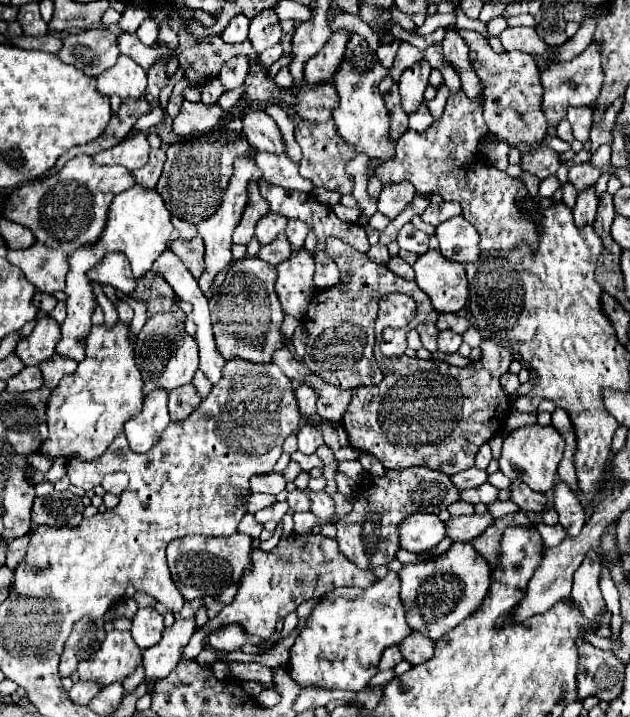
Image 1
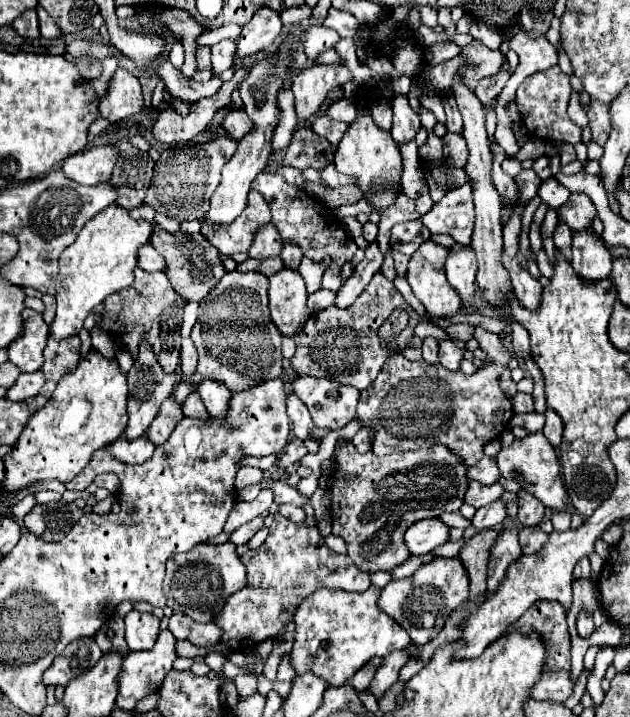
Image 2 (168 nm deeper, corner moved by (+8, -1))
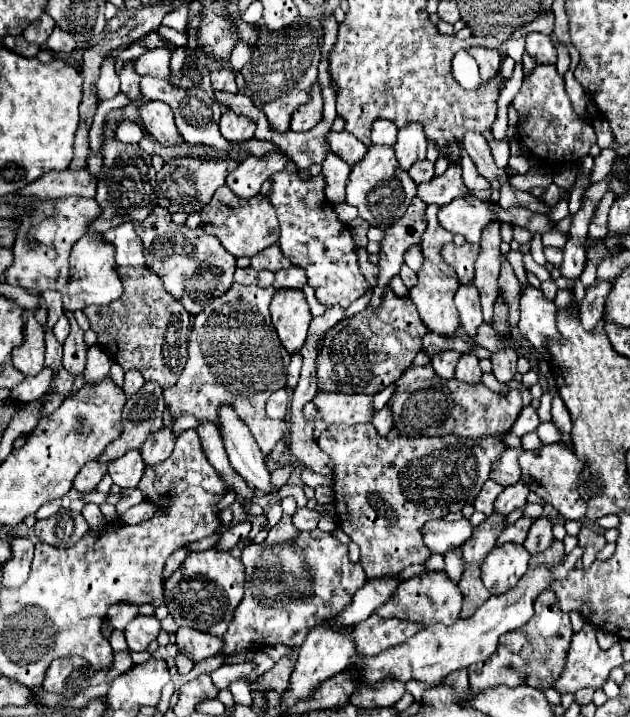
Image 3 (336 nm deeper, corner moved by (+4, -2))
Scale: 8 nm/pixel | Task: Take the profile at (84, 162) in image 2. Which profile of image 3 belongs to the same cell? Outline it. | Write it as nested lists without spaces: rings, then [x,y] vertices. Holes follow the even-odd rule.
[[[48,172],[46,176],[34,180],[18,192],[20,198],[38,198],[38,200],[58,200],[66,196],[82,196],[94,198],[96,196],[96,182],[92,180],[90,172]]]

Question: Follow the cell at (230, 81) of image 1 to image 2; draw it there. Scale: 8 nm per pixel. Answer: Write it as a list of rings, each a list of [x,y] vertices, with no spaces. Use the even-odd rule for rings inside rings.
[[[262,7],[254,13],[252,21],[242,27],[242,35],[238,37],[238,49],[234,55],[234,65],[236,69],[246,57],[256,55],[260,49],[268,49],[276,37],[282,31],[282,21],[278,11],[270,11],[268,7]]]

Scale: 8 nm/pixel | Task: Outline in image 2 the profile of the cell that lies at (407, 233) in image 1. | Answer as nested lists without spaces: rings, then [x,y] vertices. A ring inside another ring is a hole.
[[[406,221],[406,223],[394,225],[390,245],[392,249],[410,257],[424,241],[428,241],[428,237],[430,237],[430,231],[426,231],[426,227],[420,221]]]

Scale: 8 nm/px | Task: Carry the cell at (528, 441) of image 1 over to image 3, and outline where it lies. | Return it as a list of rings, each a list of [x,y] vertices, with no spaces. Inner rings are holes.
[[[548,444],[538,450],[526,450],[518,458],[522,466],[522,480],[526,486],[550,502],[566,520],[582,520],[586,514],[586,502],[578,494],[578,480],[584,468],[582,460],[564,444]]]

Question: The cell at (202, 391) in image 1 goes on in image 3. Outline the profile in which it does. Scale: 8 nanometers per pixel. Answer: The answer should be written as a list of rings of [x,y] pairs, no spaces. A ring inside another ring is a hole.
[[[200,424],[196,432],[198,432],[198,436],[200,436],[200,442],[202,442],[202,448],[204,448],[204,452],[206,452],[208,462],[216,468],[218,476],[226,482],[228,490],[236,492],[236,496],[240,496],[240,498],[252,498],[252,496],[254,496],[254,490],[252,490],[252,488],[242,480],[242,476],[238,476],[238,472],[230,466],[228,456],[226,456],[224,442],[222,442],[222,436],[220,436],[220,432],[216,430],[216,426],[212,426],[212,424]]]

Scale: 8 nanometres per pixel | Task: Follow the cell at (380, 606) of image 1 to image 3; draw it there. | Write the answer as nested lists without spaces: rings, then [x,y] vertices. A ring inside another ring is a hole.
[[[378,614],[366,618],[362,624],[354,626],[354,642],[356,642],[356,654],[366,652],[366,656],[376,656],[378,652],[392,648],[394,644],[402,644],[402,640],[408,640],[418,632],[424,624],[414,624],[408,620],[398,618],[380,618]]]

